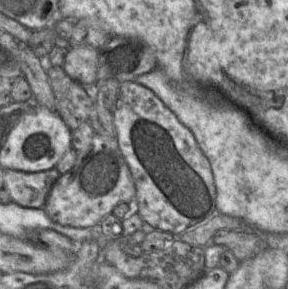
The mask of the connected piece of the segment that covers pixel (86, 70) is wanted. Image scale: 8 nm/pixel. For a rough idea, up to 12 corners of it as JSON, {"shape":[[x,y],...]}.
{"shape":[[71,47],[63,68],[81,85],[98,80],[98,50]]}

